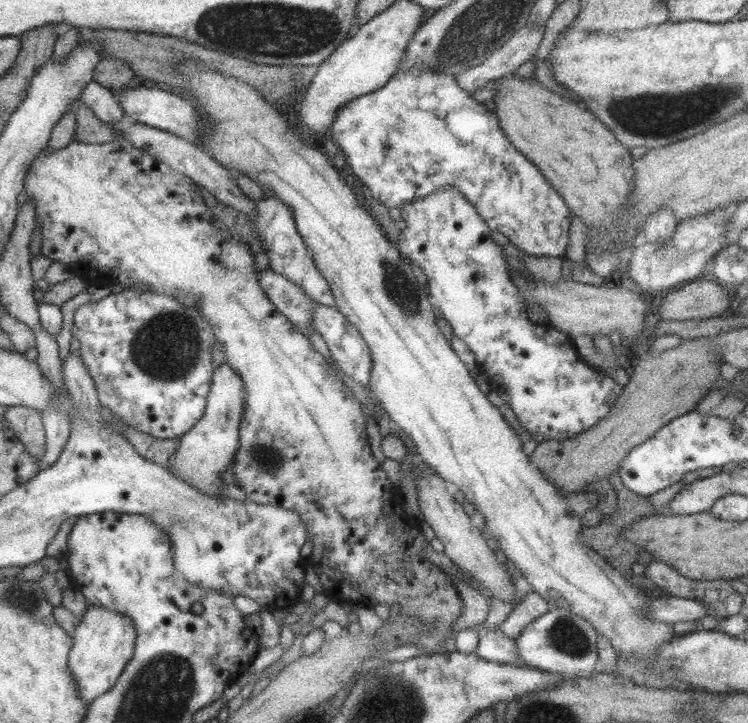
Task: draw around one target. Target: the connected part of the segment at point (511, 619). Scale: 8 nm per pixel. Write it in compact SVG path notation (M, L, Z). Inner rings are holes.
M531 590L525 593L525 596L515 604L507 618L499 626L499 630L507 638L517 638L517 634L521 634L521 630L523 630L524 626L527 626L527 623L534 618L539 618L548 609L549 606L543 598Z

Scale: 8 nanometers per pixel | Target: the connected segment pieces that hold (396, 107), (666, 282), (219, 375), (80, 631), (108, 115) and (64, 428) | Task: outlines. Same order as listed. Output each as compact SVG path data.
M425 65L397 71L379 90L345 102L333 116L328 134L346 156L345 164L385 207L400 207L405 201L453 187L477 209L490 230L506 236L519 251L560 258L565 253L572 212L541 171L507 140L497 115L461 89L454 76L429 71Z
M731 206L701 213L698 217L679 221L671 237L663 243L647 243L642 240L631 250L628 275L637 285L637 292L651 297L662 290L676 287L688 280L702 277L712 258L724 247L725 222L731 218Z
M227 362L214 367L204 414L191 429L179 437L179 446L169 456L167 471L189 483L203 495L222 498L221 485L229 481L229 463L239 445L239 424L243 409L245 386L237 372Z
M97 605L86 608L71 637L67 667L77 685L77 697L89 706L94 698L113 686L123 667L133 656L135 625L131 618Z
M97 82L85 83L79 98L90 114L95 115L102 123L119 122L124 117L123 109L115 101L112 91Z
M57 404L45 409L45 411L41 412L45 442L42 464L44 467L49 467L63 450L71 428L67 418L56 410Z

